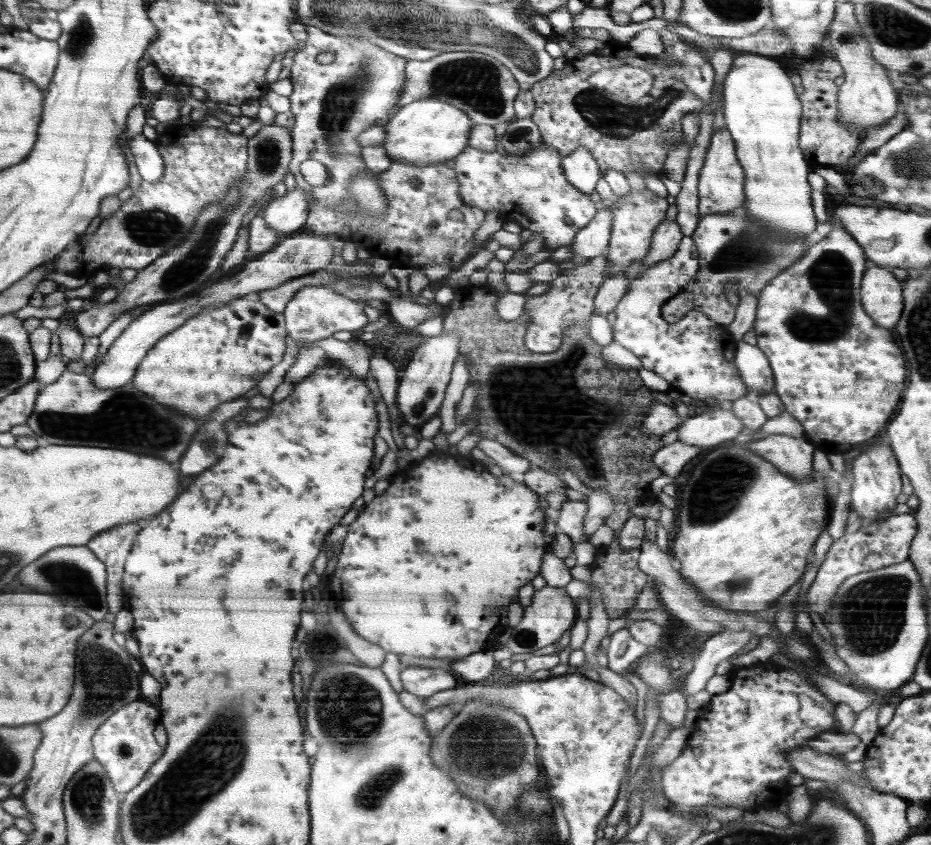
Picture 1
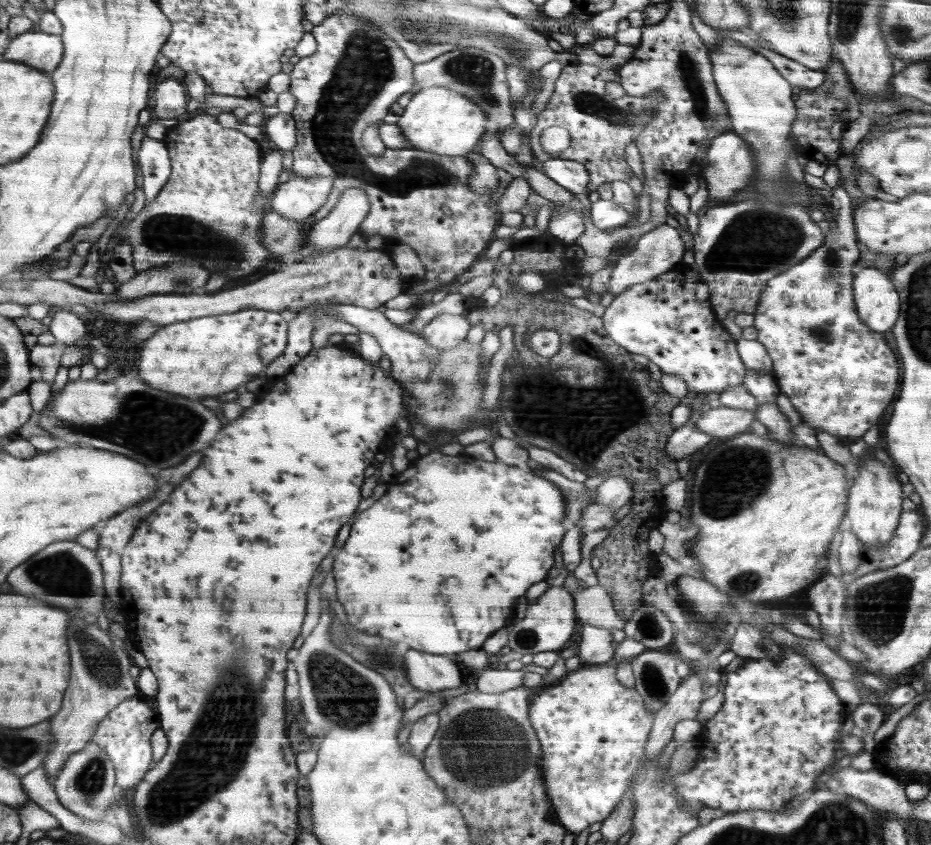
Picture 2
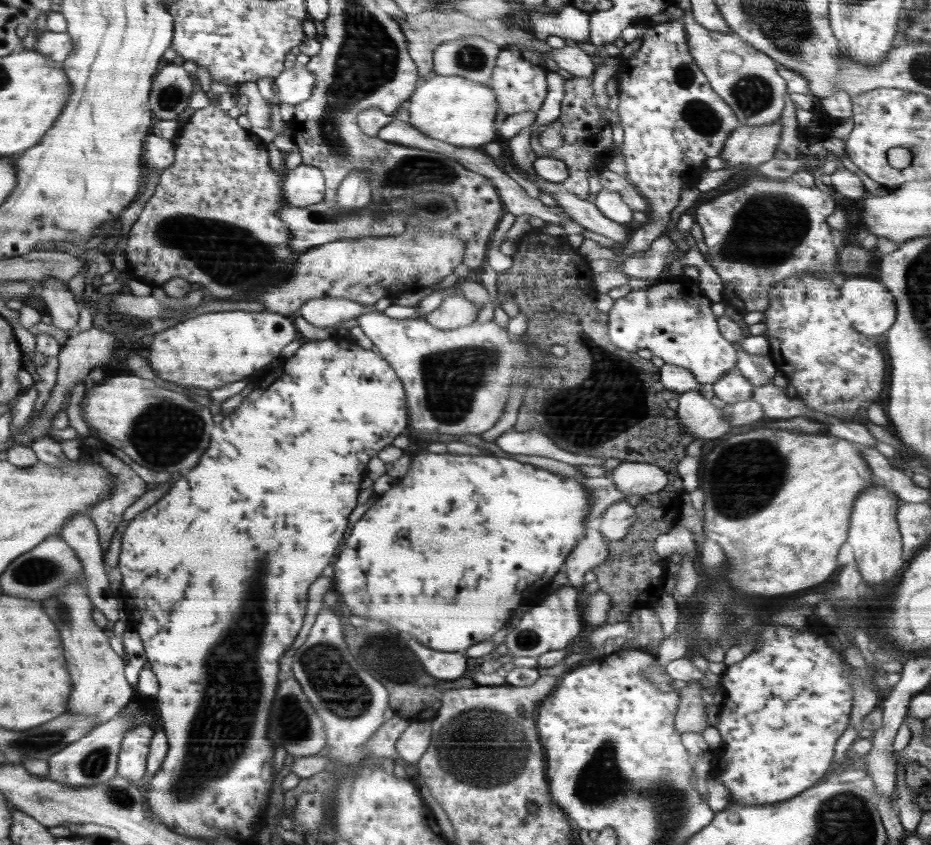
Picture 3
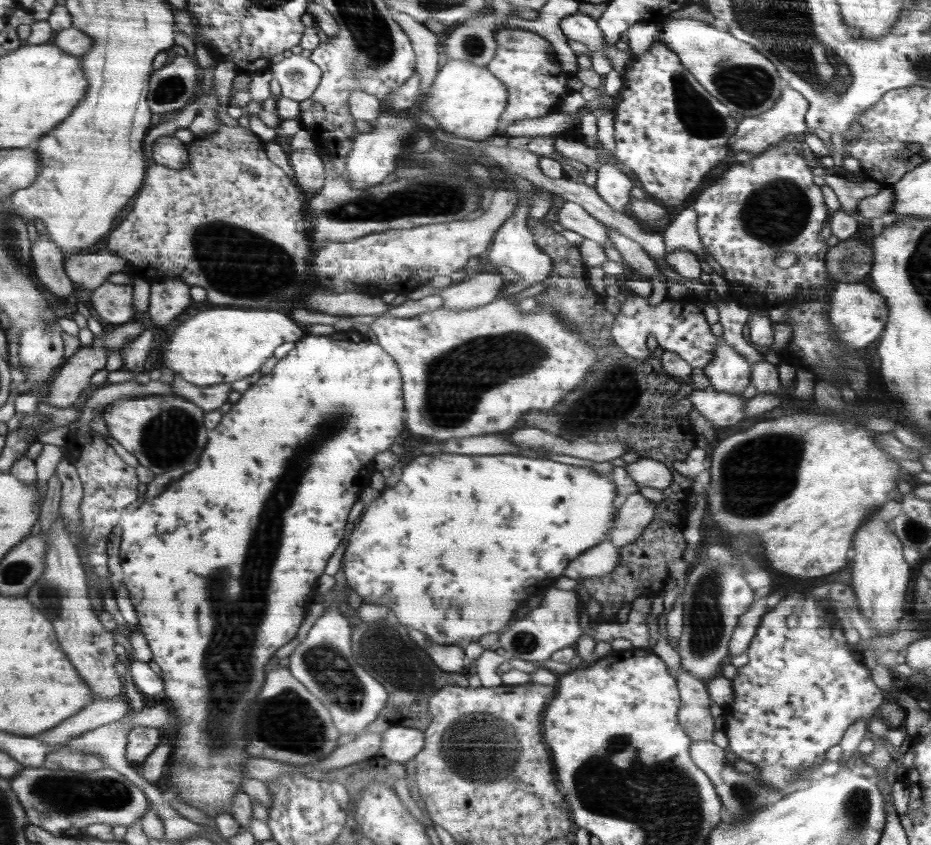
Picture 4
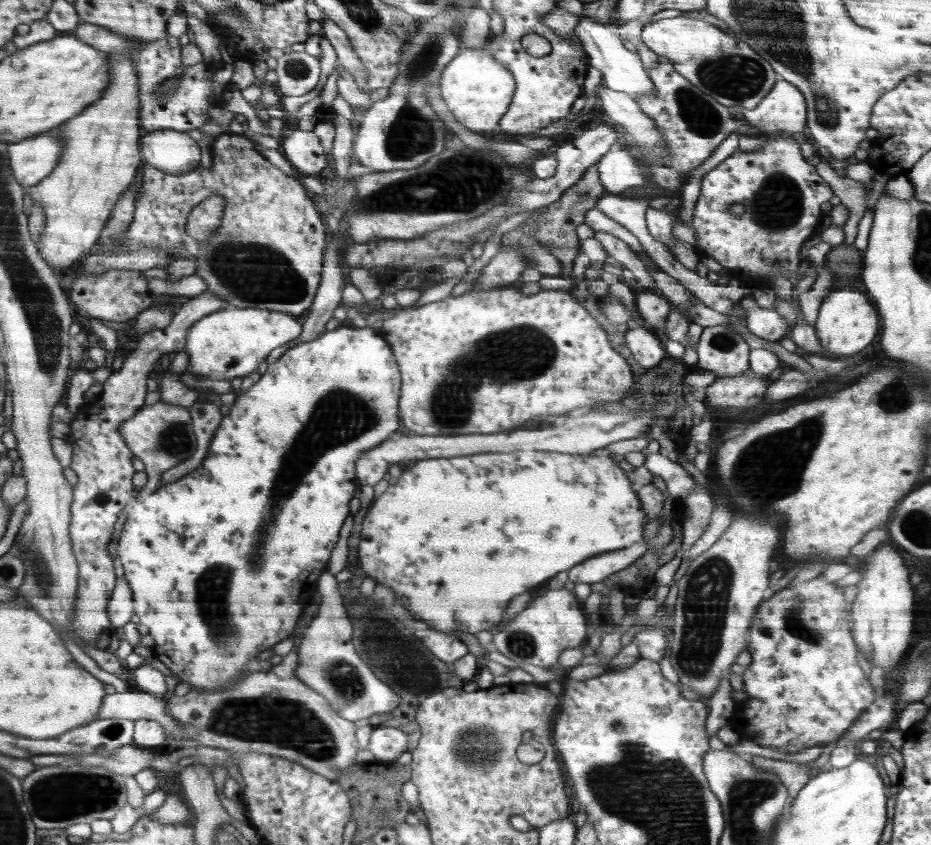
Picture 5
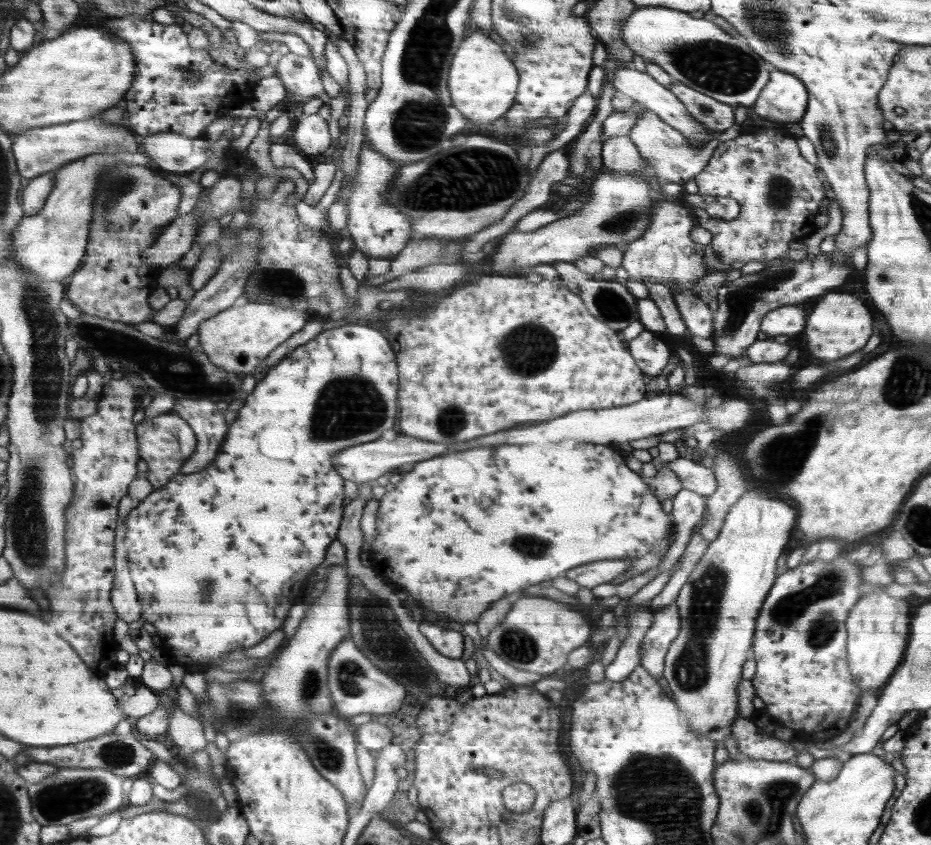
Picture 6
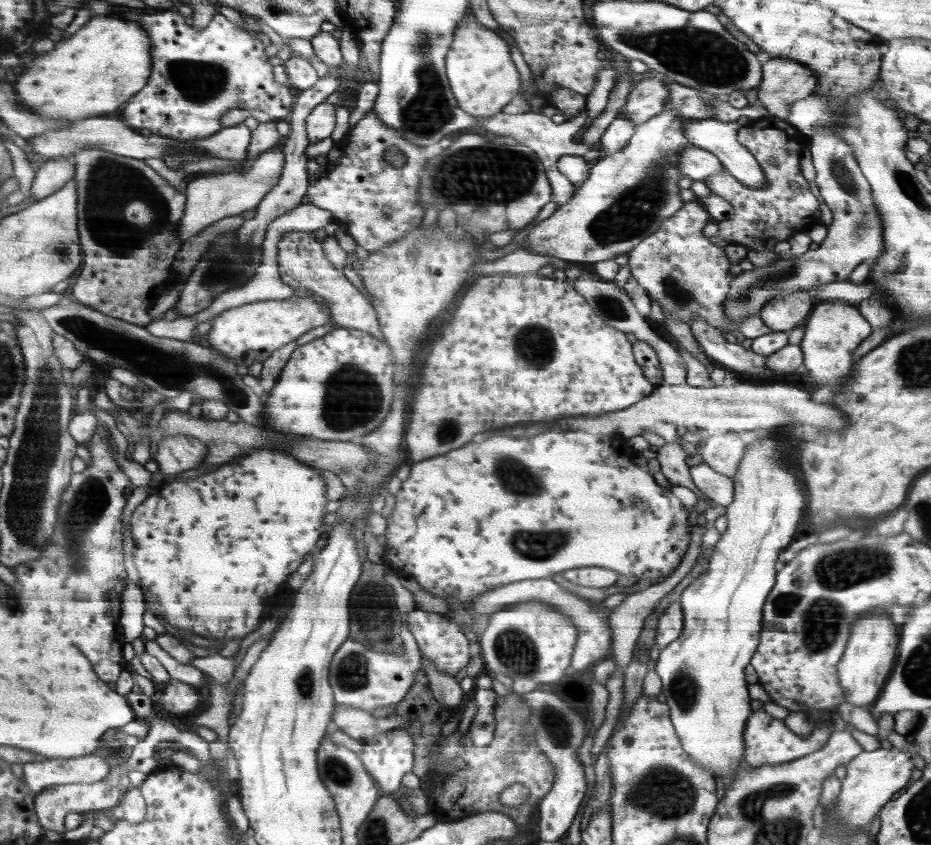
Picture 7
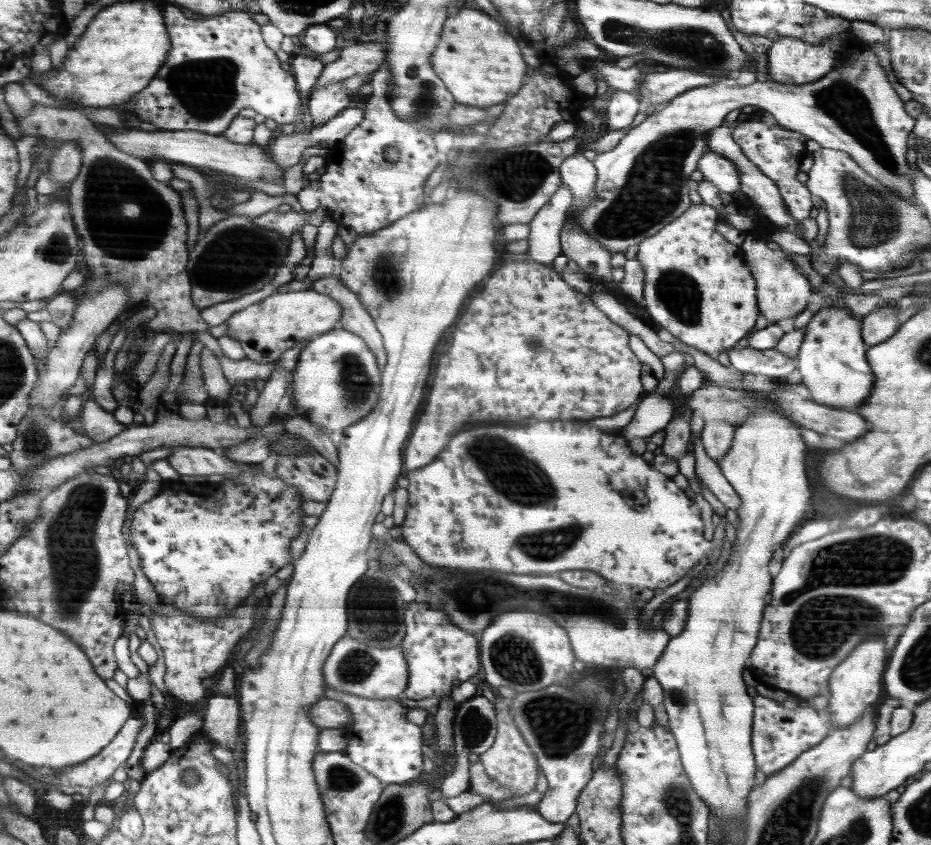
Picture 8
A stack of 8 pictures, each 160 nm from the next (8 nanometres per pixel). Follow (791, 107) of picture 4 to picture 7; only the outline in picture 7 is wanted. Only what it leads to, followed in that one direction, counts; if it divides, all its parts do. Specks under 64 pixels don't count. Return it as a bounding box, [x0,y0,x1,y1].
[758,57,819,120]

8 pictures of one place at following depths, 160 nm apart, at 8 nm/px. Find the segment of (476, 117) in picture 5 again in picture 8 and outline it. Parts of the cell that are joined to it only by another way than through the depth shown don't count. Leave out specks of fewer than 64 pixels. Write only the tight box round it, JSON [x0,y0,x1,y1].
[431,1,526,109]

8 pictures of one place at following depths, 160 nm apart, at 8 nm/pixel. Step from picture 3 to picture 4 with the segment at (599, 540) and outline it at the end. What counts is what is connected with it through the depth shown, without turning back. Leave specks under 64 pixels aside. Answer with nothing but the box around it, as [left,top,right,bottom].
[564,538,619,580]

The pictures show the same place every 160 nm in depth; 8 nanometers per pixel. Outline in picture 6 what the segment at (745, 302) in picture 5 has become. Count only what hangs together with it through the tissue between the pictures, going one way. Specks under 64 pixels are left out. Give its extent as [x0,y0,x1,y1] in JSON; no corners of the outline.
[760,304,806,338]

